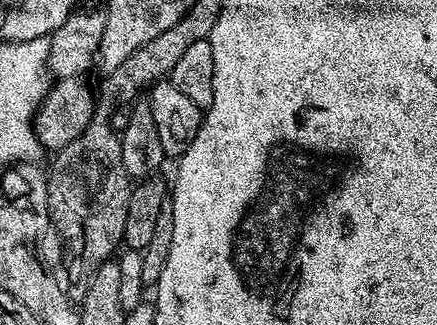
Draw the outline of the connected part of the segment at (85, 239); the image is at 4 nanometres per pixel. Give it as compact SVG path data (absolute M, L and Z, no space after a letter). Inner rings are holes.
M184 17L177 22L172 28L168 28L160 36L156 36L156 40L152 40L148 44L144 44L136 52L132 52L132 56L128 56L128 60L124 60L124 64L120 64L115 70L109 71L105 75L106 79L102 82L102 87L97 87L96 90L96 101L94 103L94 115L92 120L88 124L88 128L84 128L84 132L80 136L76 136L76 140L72 140L72 144L68 144L65 148L60 151L57 151L56 157L58 158L54 162L54 167L51 170L48 170L48 177L46 179L46 195L48 196L48 208L50 209L50 221L54 223L55 231L60 235L60 246L64 251L64 258L66 254L66 278L65 281L68 283L68 293L71 299L80 300L84 295L86 295L86 289L88 284L92 280L92 276L96 272L96 268L101 262L107 261L111 257L110 254L114 249L117 251L119 249L120 243L124 239L124 224L128 220L128 200L130 199L130 192L132 189L132 179L128 176L128 172L124 168L124 156L122 155L122 140L120 134L113 130L112 124L110 123L110 117L113 115L115 107L122 105L131 105L139 97L138 94L145 91L147 88L154 85L155 82L165 79L169 75L172 68L176 68L176 60L180 60L180 56L184 56L184 52L188 52L188 48L192 48L192 44L197 42L207 41L208 30L204 25L198 26L195 30L190 30L190 21L189 17Z

